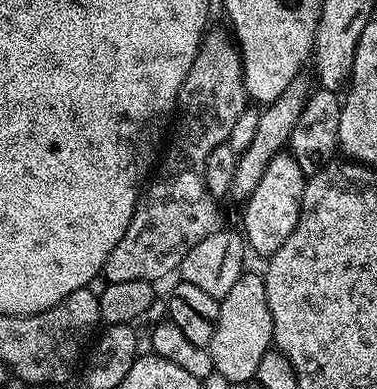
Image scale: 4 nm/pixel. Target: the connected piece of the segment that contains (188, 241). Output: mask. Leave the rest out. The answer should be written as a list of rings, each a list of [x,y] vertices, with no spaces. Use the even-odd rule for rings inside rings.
[[[213,30],[203,37],[196,60],[192,60],[192,68],[188,68],[188,76],[184,76],[173,119],[174,135],[170,138],[166,155],[165,150],[161,155],[158,175],[156,170],[154,183],[151,186],[149,183],[141,191],[128,232],[120,236],[120,244],[116,244],[108,256],[104,271],[108,282],[144,280],[157,283],[158,278],[165,274],[173,275],[180,260],[184,260],[184,256],[196,248],[204,236],[212,236],[223,229],[219,199],[213,198],[206,190],[202,173],[208,152],[229,143],[240,112],[248,109],[248,95],[237,41],[227,31],[226,35],[222,30]]]

